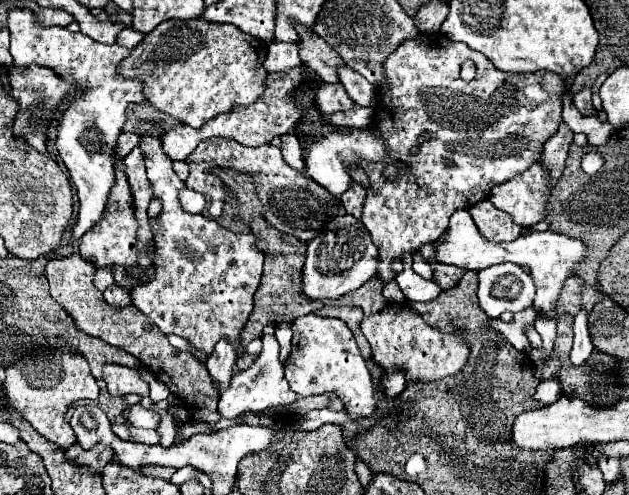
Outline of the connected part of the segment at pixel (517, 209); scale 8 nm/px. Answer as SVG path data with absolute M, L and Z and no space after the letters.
M534 163L518 177L494 185L494 189L490 189L490 201L496 209L506 211L518 225L528 227L544 221L546 201L550 197L546 177L548 173L542 169L542 165Z

